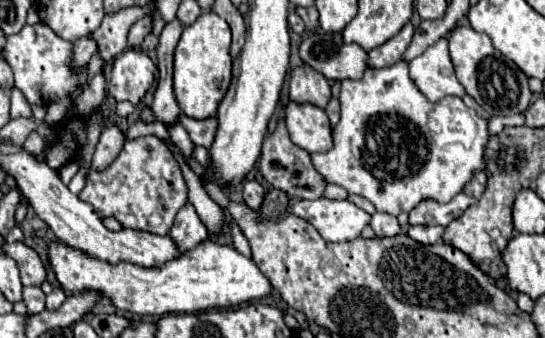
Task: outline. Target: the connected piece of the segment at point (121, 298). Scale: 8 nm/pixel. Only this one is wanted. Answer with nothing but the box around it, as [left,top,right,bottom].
[48,239,270,317]

